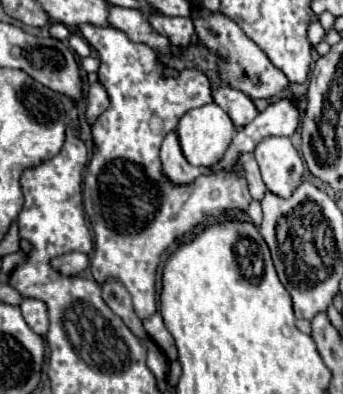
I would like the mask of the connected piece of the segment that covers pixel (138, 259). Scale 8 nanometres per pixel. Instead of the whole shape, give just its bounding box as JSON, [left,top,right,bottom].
[80,25,302,319]

